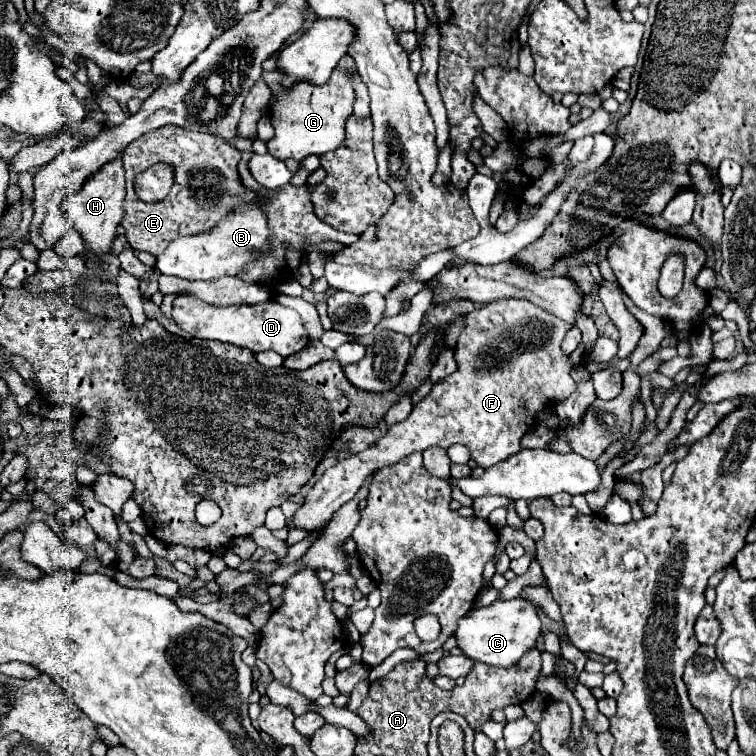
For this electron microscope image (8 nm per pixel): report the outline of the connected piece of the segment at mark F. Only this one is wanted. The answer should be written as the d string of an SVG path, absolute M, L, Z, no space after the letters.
M502 299L488 303L480 309L474 309L466 315L466 329L462 331L458 345L454 349L454 359L458 363L458 369L448 375L444 381L438 381L430 393L418 401L408 415L406 421L400 421L388 429L384 437L378 439L376 445L368 447L362 453L350 455L348 459L336 463L330 467L308 491L304 503L298 507L298 511L292 515L292 527L304 529L304 531L314 531L322 523L328 523L332 515L346 505L356 491L362 487L364 479L370 473L376 473L376 469L384 465L394 465L402 457L414 453L414 451L426 451L430 445L432 447L442 447L448 449L454 443L462 443L470 449L472 459L480 467L492 467L494 463L508 459L510 455L520 451L520 439L522 435L534 427L536 415L550 403L550 401L564 401L574 389L576 381L570 377L570 361L568 357L562 355L560 343L564 335L568 333L570 325L558 319L556 315L534 307L532 303L524 299Z

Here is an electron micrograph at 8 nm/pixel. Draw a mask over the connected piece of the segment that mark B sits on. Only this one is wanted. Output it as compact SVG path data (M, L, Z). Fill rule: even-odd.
M250 205L244 211L230 213L228 219L218 223L210 233L180 237L172 241L170 247L166 247L166 251L156 257L156 269L162 275L176 275L188 281L210 281L222 275L238 275L244 267L242 263L250 263L268 249L266 225L266 215L256 205Z

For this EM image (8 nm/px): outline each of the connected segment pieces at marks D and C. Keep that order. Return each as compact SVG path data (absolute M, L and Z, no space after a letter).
M178 295L174 299L172 317L180 329L198 337L198 339L216 339L224 343L232 343L238 347L246 347L254 353L272 349L282 357L290 357L302 351L310 337L302 325L300 315L294 309L288 309L276 301L264 301L258 305L230 305L230 307L214 307L204 303L198 297Z
M516 597L510 601L494 601L488 607L468 611L468 615L460 619L454 635L458 637L458 647L464 649L466 657L482 661L486 665L508 669L514 667L530 649L536 647L536 641L542 635L542 621L530 601Z

